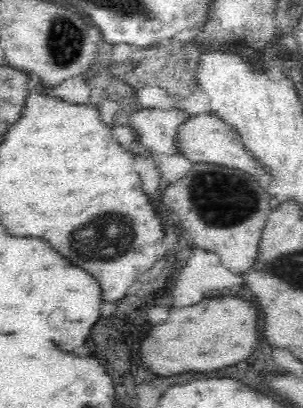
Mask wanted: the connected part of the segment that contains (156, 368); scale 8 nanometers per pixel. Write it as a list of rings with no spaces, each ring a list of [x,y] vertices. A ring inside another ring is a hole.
[[[239,298],[203,300],[189,308],[171,308],[163,324],[151,328],[139,342],[139,362],[145,370],[157,376],[173,376],[179,372],[207,372],[231,366],[251,354],[251,344],[257,340],[255,310]]]

